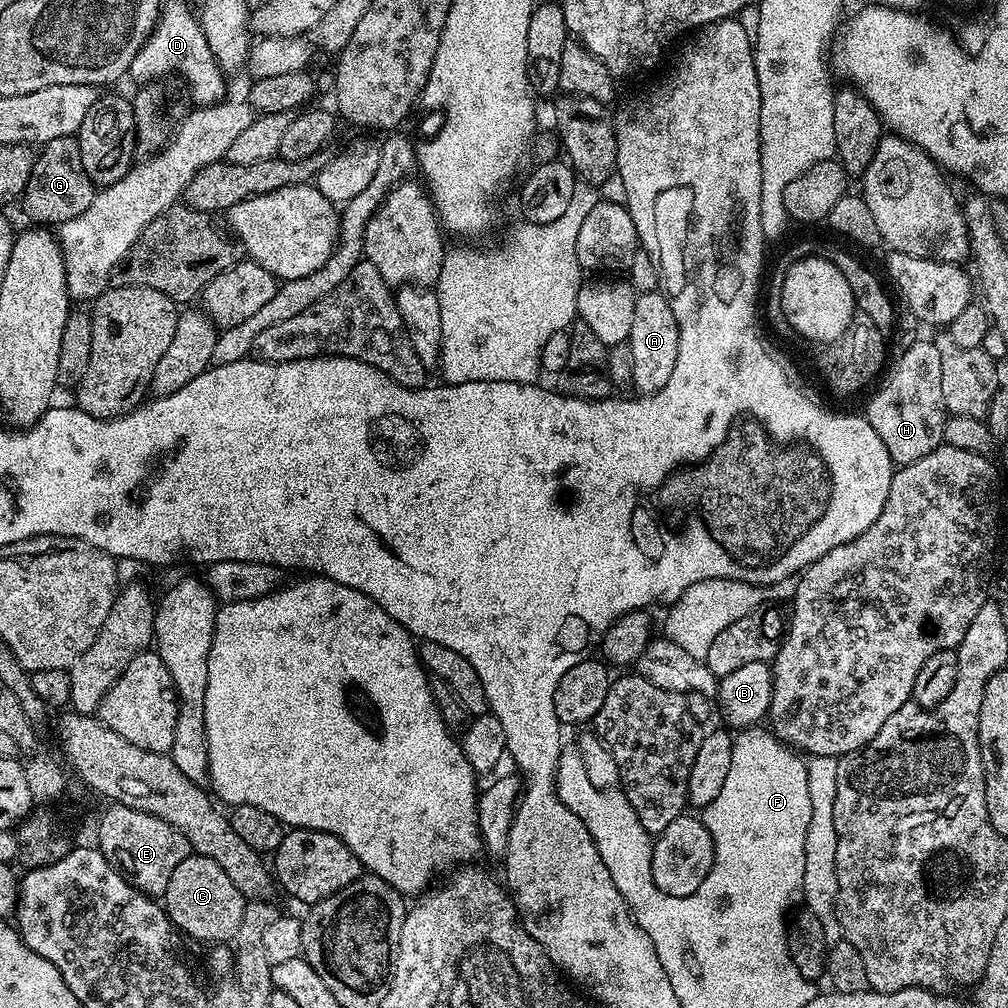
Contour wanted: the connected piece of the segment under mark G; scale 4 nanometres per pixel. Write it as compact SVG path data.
M63 136L46 142L35 153L29 181L24 187L24 212L36 226L59 226L78 218L90 202L94 202L97 185L93 184L86 166L82 166L82 150L76 136Z

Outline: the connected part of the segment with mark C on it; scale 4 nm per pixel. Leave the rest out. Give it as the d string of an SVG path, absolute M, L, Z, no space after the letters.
M192 853L178 864L162 897L173 927L179 933L182 931L194 940L209 944L226 944L235 939L247 901L222 866L200 853Z

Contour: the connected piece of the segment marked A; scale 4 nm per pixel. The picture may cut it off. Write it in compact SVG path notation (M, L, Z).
M663 291L639 293L634 302L634 322L630 325L630 334L626 343L630 346L634 357L634 382L632 388L637 393L647 394L662 390L670 374L674 374L674 366L678 362L678 322L674 318L674 310L670 310L670 302Z

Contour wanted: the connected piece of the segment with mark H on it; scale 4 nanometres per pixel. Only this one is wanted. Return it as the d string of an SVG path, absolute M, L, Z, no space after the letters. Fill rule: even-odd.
M919 338L899 355L896 365L887 369L884 385L869 398L866 419L870 426L874 426L874 434L882 438L882 446L886 446L893 465L903 466L918 462L918 458L926 458L930 450L941 444L944 423L950 413L942 402L940 347L931 339Z

